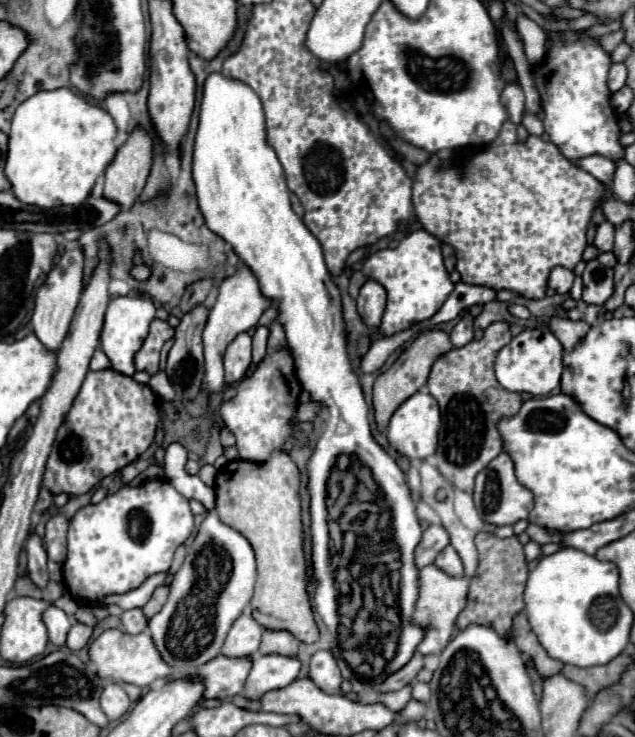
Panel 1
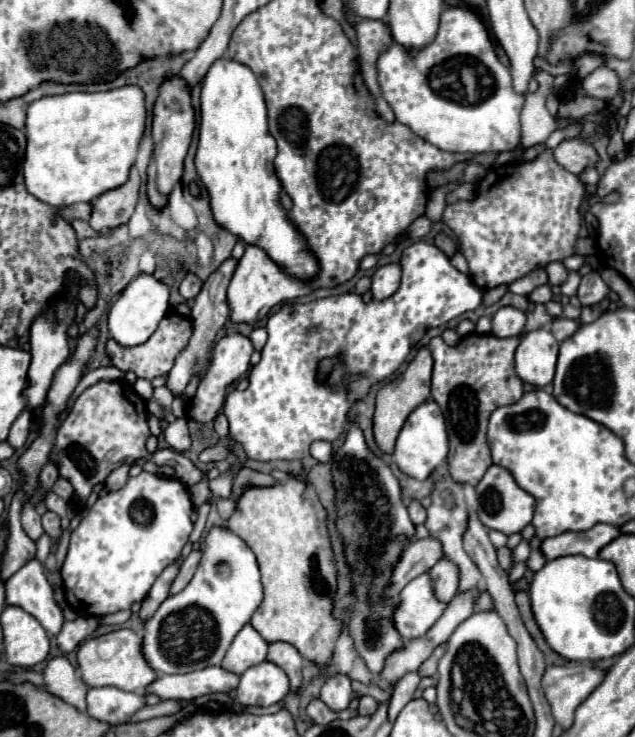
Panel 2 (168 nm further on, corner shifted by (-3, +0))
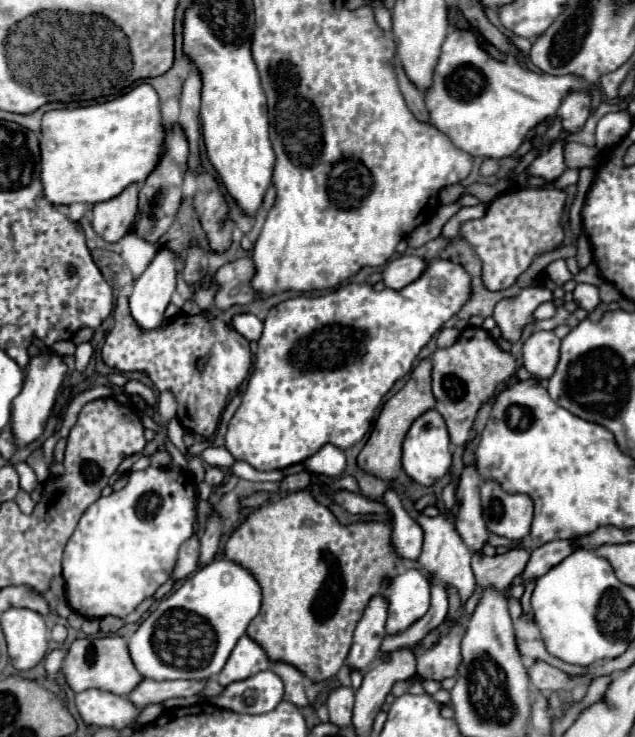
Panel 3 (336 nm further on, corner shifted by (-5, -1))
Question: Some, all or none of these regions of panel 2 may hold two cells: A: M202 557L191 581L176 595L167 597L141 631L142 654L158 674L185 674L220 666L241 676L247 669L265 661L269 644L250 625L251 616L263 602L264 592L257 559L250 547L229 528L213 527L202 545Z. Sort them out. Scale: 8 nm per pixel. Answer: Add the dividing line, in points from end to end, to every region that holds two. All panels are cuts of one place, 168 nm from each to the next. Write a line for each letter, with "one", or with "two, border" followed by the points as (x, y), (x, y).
A: two, border (249, 624), (246, 624), (232, 638), (220, 665)

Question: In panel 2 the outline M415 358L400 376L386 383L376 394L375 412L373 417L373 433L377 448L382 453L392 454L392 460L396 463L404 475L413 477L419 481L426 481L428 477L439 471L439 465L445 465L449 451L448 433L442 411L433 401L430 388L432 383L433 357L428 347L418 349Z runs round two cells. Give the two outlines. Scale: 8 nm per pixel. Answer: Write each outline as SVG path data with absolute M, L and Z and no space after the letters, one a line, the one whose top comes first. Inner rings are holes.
M428 347L418 349L415 358L410 361L409 366L400 376L386 383L376 394L375 412L373 417L373 433L377 448L382 453L393 454L399 432L407 421L407 416L429 398L432 383L433 357Z
M432 398L416 407L407 416L399 436L397 437L392 460L404 475L419 481L426 481L428 477L439 471L439 465L445 465L449 451L448 433L440 407Z

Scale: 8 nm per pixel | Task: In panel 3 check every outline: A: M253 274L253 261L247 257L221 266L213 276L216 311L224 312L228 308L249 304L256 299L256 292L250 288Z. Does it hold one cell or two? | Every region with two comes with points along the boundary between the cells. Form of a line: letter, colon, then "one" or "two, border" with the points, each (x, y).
A: one

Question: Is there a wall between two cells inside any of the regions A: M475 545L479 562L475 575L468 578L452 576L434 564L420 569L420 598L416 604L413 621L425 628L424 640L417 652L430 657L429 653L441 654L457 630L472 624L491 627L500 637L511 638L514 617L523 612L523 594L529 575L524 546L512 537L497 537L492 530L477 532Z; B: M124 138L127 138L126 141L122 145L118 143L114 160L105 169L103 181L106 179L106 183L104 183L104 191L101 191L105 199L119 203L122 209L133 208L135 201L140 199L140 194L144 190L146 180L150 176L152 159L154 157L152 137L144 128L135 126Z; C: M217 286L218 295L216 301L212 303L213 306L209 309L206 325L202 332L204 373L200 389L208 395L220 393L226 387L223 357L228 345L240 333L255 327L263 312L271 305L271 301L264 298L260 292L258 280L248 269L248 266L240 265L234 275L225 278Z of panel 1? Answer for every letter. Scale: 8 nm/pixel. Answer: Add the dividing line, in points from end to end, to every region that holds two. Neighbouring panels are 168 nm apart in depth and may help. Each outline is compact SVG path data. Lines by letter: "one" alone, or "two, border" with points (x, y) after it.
A: two, border (471, 578), (469, 580), (467, 602), (457, 616), (457, 629)
B: one
C: one

